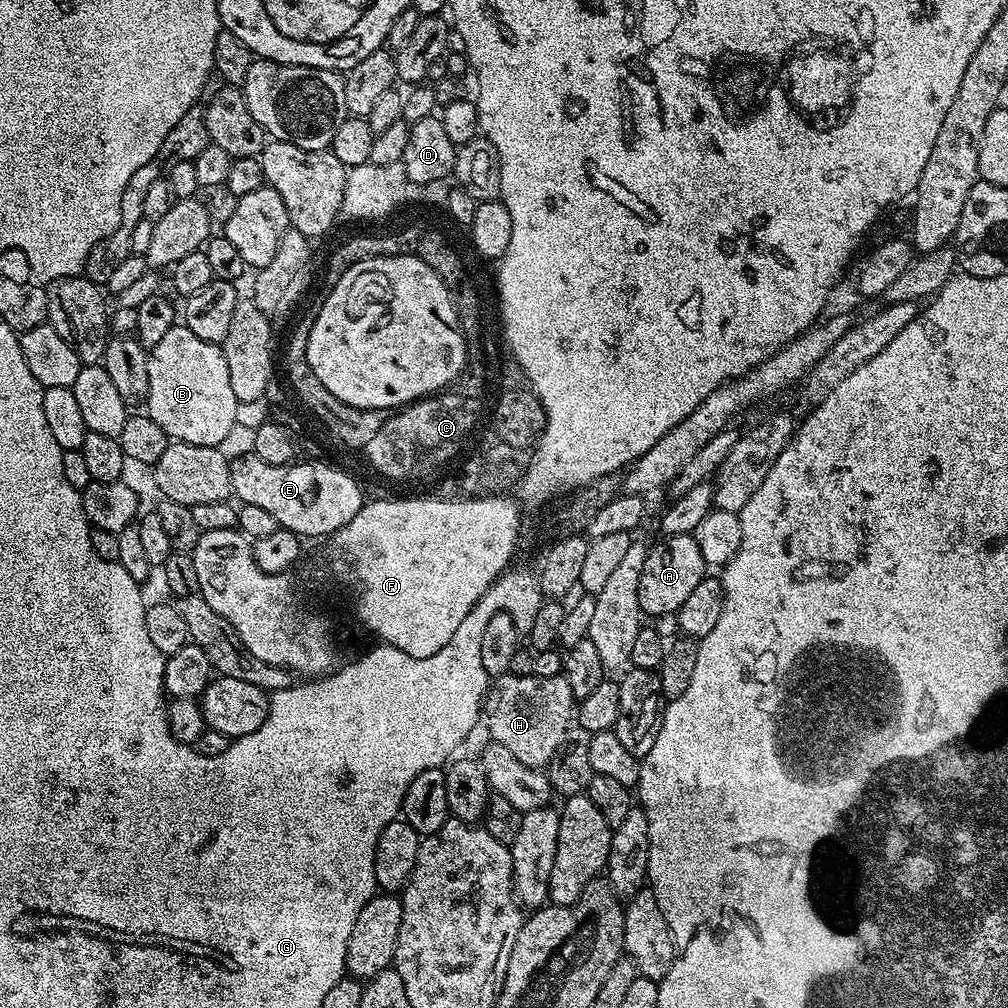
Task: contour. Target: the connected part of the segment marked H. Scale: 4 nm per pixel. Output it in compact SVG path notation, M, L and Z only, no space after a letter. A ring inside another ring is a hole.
M563 674L554 678L542 678L541 676L497 676L491 681L490 687L484 697L482 705L482 720L486 725L488 723L488 732L493 741L502 746L506 746L506 750L510 750L510 754L514 754L514 758L518 758L518 762L526 762L526 766L531 768L543 769L550 762L550 758L554 758L554 750L558 750L558 746L562 746L562 738L568 733L570 725L574 720L574 701L572 691L566 682ZM520 694L526 694L526 698L520 702Z

